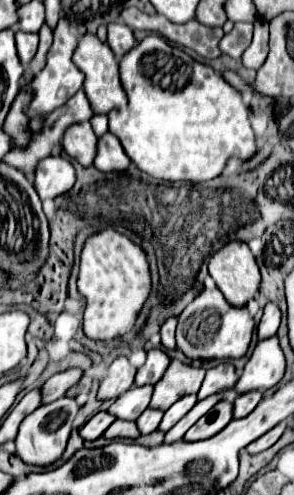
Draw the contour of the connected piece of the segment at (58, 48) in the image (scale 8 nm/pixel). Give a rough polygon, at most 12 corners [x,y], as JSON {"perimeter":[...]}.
{"perimeter":[[63,17],[47,65],[31,81],[31,119],[73,97],[85,75],[73,63],[77,37]]}

